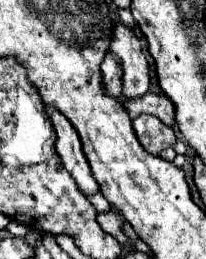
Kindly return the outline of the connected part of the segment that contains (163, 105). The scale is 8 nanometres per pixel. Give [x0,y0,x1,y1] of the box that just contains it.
[119,93,175,125]

